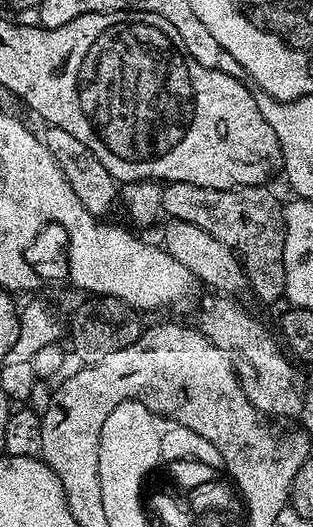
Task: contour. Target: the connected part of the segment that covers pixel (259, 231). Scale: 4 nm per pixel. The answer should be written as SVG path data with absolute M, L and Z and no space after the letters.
M169 182L162 189L161 211L169 219L178 222L189 222L226 243L236 251L241 266L248 277L248 285L253 295L257 294L264 302L281 301L286 288L286 268L284 267L284 206L276 199L276 194L268 190L267 185L240 186L237 190L219 190L218 188L202 188L198 184L185 182Z

